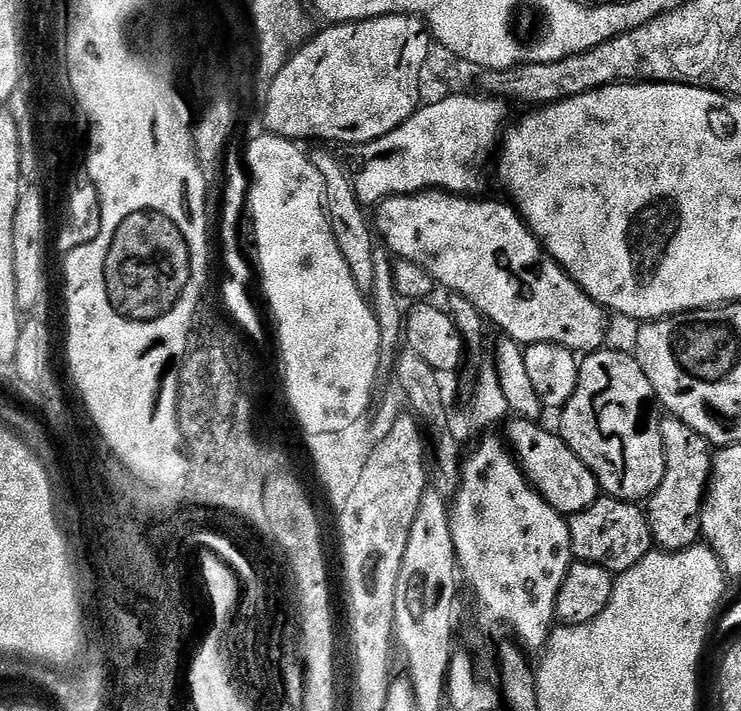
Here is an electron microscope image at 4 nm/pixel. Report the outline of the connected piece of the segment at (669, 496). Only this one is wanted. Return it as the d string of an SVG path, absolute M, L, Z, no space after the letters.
M665 415L661 419L660 433L662 434L662 446L666 458L666 470L658 490L654 490L654 494L649 496L646 501L648 529L652 535L653 545L657 549L665 552L681 552L692 547L701 539L700 506L708 488L708 478L712 475L714 452L707 440L702 439L694 430L690 430L690 426L686 426L686 422L682 422L676 416Z

